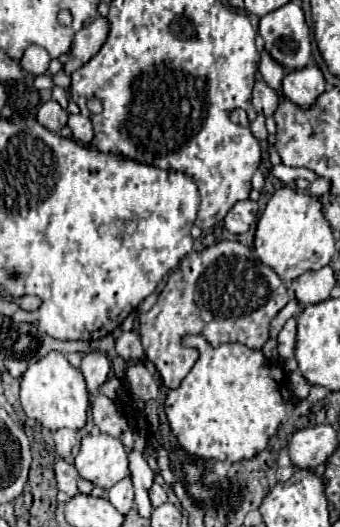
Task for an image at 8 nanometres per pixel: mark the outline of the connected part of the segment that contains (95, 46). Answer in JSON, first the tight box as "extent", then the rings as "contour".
{"extent":[64,17,110,75],"contour":[[[96,17],[94,23],[82,27],[74,37],[72,49],[68,53],[68,61],[64,63],[64,71],[70,75],[72,71],[88,63],[104,45],[108,31],[110,31],[110,23],[106,17]]]}

